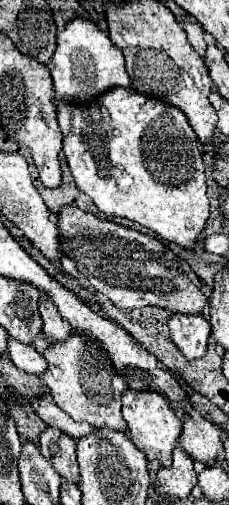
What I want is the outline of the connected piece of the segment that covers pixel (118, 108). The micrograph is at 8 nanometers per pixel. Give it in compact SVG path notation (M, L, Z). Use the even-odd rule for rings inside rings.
M127 88L103 94L103 102L91 106L91 110L75 110L75 106L59 106L57 102L57 118L63 132L63 152L75 184L103 214L127 218L153 230L167 242L195 250L209 218L209 198L199 140L181 110Z

